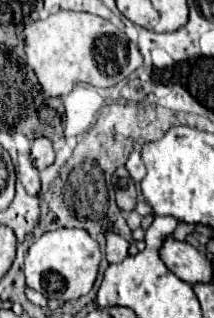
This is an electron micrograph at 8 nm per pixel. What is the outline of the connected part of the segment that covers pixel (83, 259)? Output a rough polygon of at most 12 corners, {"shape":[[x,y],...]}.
{"shape":[[80,228],[44,232],[24,260],[26,284],[44,292],[58,272],[58,298],[86,296],[102,252]]}

